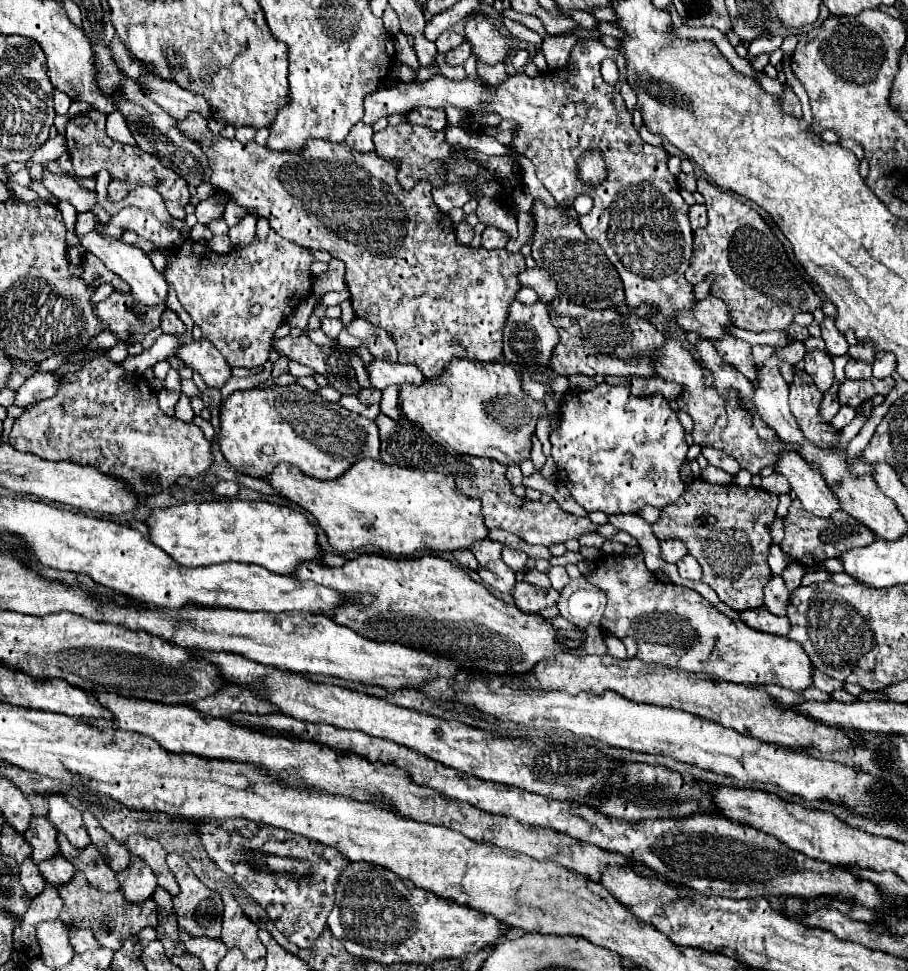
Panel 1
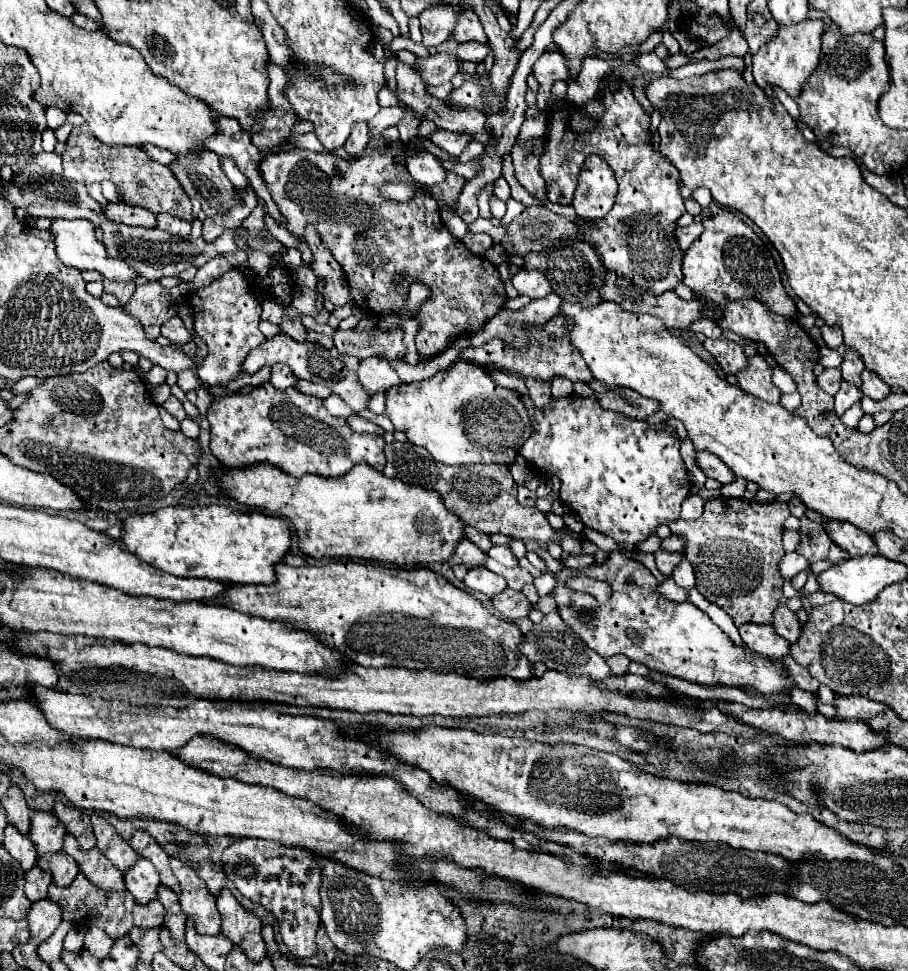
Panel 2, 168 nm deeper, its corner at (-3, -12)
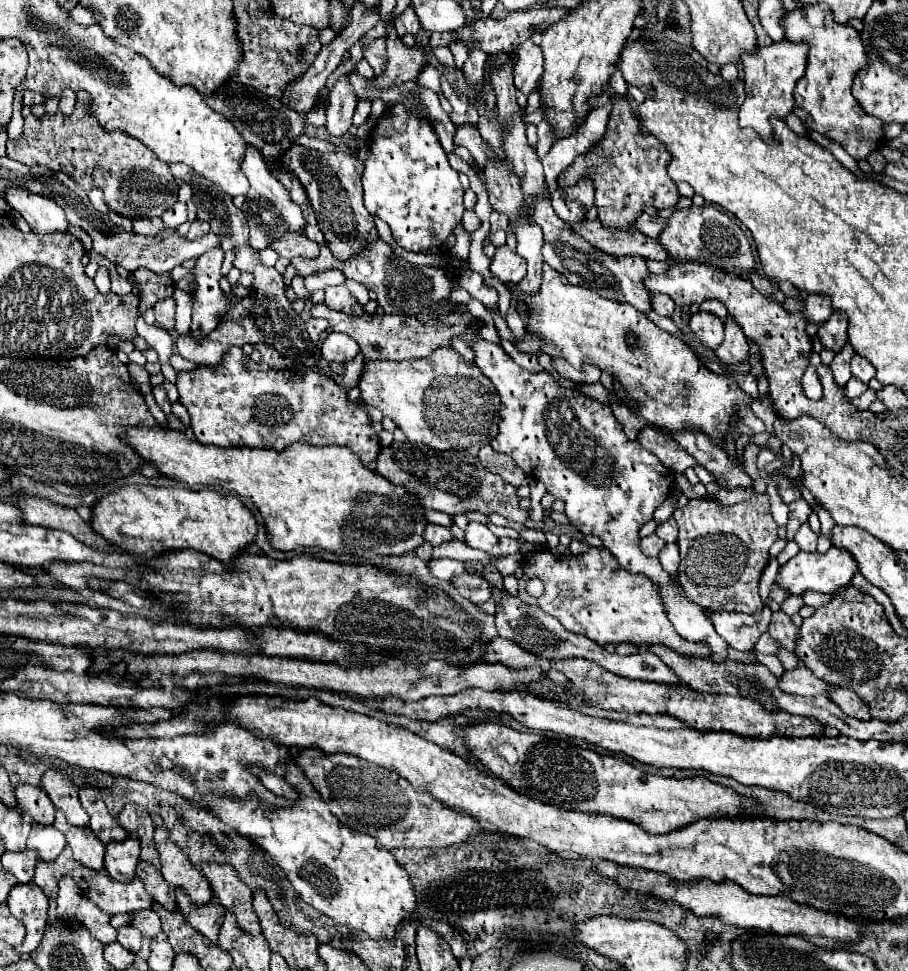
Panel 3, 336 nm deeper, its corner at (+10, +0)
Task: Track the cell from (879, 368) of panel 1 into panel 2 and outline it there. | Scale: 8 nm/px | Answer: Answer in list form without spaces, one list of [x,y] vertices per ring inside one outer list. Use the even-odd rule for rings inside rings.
[[[867,369],[863,371],[861,381],[863,381],[863,385],[861,385],[863,395],[867,395],[867,397],[871,397],[875,401],[881,401],[881,399],[885,399],[891,393],[891,387],[887,383],[883,383],[875,373],[871,373]]]

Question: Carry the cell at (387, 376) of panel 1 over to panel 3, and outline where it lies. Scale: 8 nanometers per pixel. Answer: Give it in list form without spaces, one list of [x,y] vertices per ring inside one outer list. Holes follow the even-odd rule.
[[[328,333],[320,351],[322,351],[322,359],[326,359],[328,363],[332,361],[346,363],[346,361],[352,361],[360,353],[360,347],[358,343],[354,343],[354,339],[350,339],[344,333]]]

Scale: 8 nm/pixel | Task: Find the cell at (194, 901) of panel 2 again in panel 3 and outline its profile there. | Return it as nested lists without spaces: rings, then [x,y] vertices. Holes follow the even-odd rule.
[[[156,827],[154,843],[160,853],[162,877],[166,879],[166,883],[186,891],[186,895],[198,905],[208,903],[212,899],[210,883],[206,883],[200,869],[192,867],[192,863],[184,857],[182,849],[174,841],[170,841],[166,827]]]

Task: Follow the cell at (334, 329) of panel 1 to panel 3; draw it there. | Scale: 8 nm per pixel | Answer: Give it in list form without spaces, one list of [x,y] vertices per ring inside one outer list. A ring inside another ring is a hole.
[[[310,318],[306,321],[306,330],[312,342],[319,341],[319,335],[329,327],[328,321],[323,318]]]

